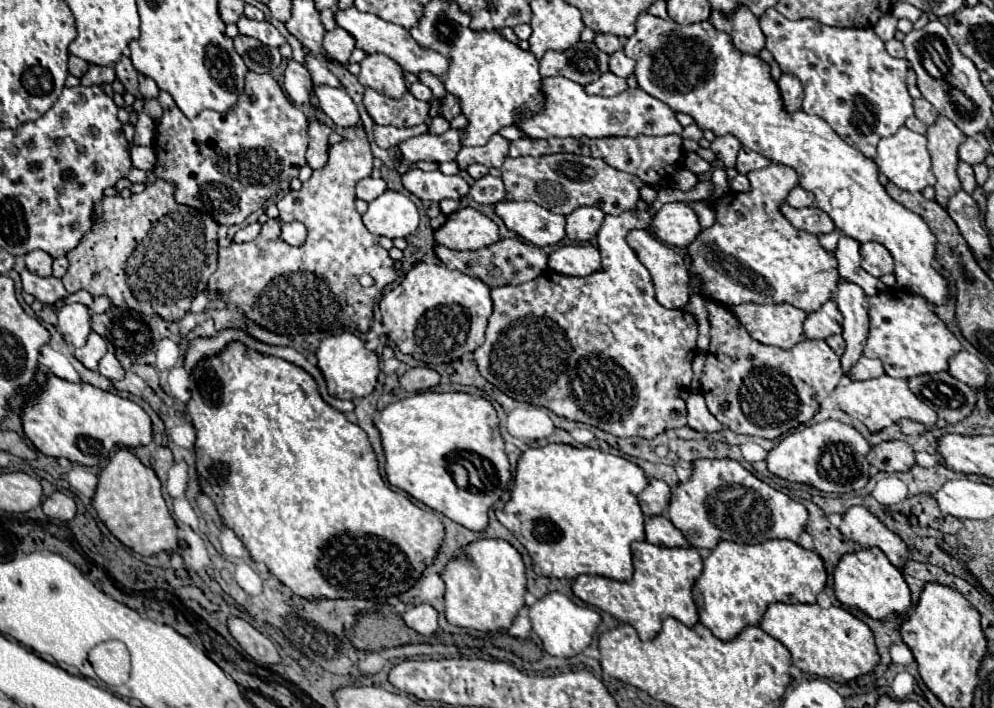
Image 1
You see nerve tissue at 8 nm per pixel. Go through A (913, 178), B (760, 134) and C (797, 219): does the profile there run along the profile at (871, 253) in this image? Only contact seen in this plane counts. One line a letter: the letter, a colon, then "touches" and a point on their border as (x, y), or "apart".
A: apart
B: touches (887, 251)
C: apart

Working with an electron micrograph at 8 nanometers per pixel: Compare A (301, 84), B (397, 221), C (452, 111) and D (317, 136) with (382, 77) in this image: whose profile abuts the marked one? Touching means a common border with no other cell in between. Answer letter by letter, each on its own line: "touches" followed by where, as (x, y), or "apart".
A: apart
B: apart
C: apart
D: apart

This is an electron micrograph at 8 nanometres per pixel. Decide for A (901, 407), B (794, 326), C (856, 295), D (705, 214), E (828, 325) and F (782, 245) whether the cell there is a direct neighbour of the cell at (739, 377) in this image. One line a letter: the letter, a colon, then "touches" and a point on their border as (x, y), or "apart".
A: touches (836, 385)
B: touches (756, 339)
C: touches (841, 366)
D: apart
E: touches (815, 338)
F: touches (717, 301)

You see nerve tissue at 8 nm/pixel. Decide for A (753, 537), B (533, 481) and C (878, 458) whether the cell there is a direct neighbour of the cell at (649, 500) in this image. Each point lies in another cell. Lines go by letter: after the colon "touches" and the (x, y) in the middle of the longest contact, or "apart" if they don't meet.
A: touches (668, 501)
B: touches (637, 498)
C: apart

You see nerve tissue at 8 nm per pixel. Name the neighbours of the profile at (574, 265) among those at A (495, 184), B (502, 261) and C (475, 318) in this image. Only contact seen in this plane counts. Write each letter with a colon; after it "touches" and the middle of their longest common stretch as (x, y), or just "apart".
A: apart
B: touches (547, 261)
C: apart

